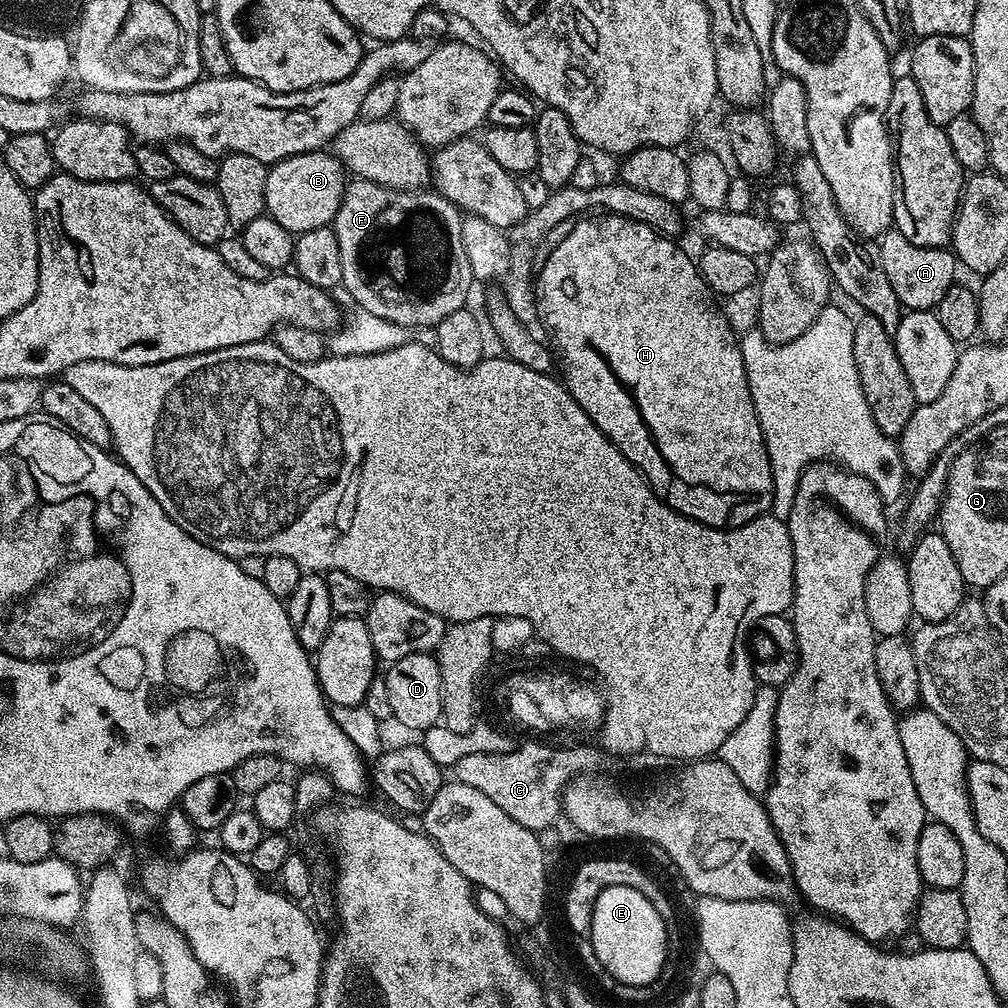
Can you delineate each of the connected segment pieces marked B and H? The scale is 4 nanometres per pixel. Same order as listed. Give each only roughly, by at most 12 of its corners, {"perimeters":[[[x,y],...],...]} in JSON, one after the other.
{"perimeters":[[[331,151],[271,165],[266,212],[299,234],[331,225],[346,169]],[[629,216],[543,257],[562,380],[673,510],[774,478],[738,332]]]}

